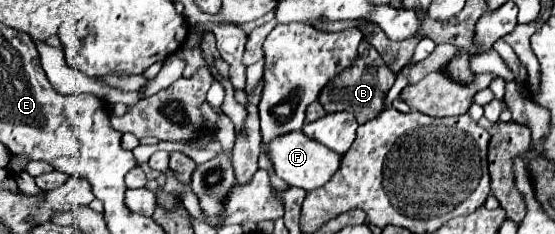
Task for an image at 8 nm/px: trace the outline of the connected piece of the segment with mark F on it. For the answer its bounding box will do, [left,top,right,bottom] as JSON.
[267,131,341,191]

